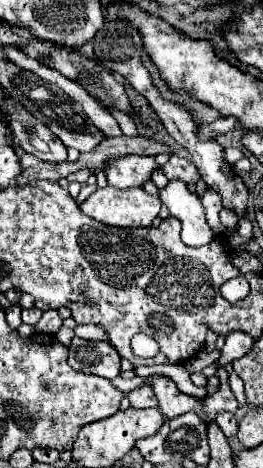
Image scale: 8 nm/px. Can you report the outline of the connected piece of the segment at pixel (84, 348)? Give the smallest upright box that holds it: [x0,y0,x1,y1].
[68,338,120,380]

